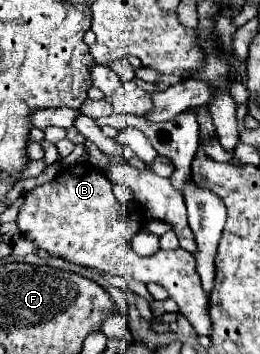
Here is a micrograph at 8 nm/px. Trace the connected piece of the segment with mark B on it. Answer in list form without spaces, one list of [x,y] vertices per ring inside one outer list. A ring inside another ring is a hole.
[[[83,163],[73,165],[53,181],[25,193],[25,203],[17,217],[21,233],[31,237],[53,257],[119,275],[123,279],[135,279],[141,283],[153,281],[163,285],[193,329],[201,335],[209,335],[209,299],[195,271],[195,257],[181,247],[175,251],[161,249],[153,257],[137,255],[131,241],[135,233],[141,231],[141,221],[145,221],[143,207],[137,205],[137,211],[125,211],[125,207],[113,195],[111,181],[105,177],[105,173],[99,173],[95,167]]]

